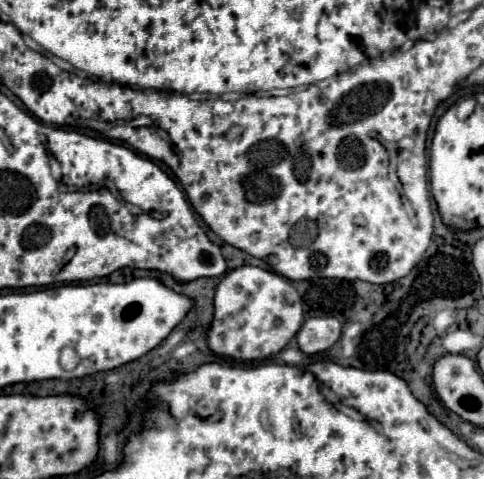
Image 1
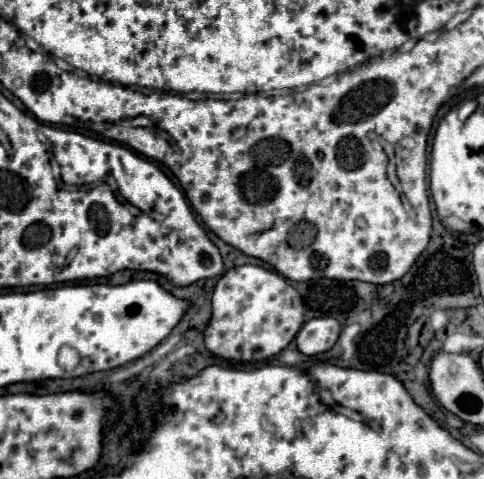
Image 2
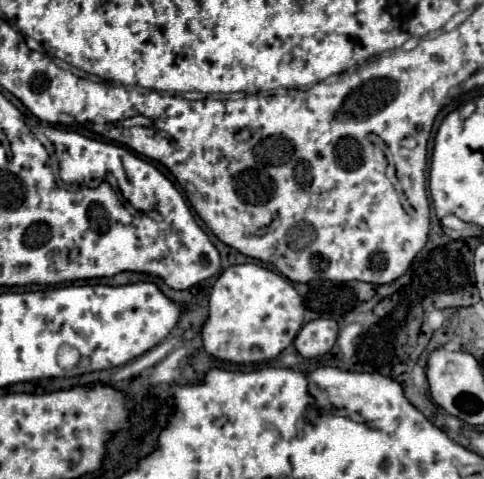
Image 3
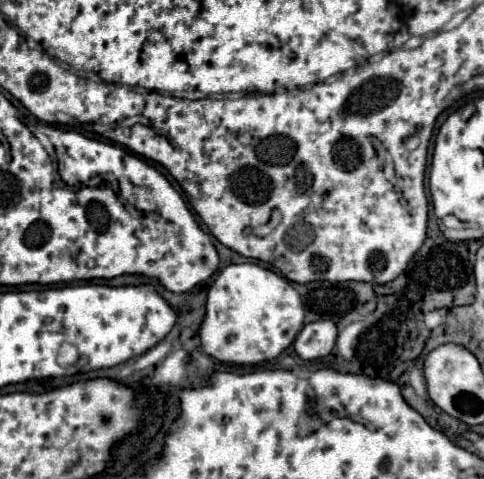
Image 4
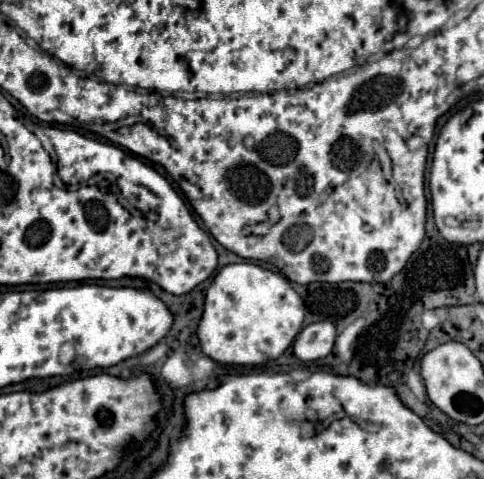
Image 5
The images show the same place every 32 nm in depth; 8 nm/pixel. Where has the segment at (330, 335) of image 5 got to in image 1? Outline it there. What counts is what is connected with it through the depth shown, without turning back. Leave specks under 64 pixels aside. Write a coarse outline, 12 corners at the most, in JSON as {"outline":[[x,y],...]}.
{"outline":[[332,316],[308,318],[296,334],[304,354],[328,350],[340,338]]}

